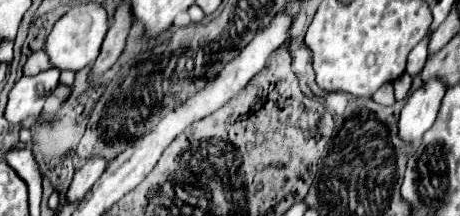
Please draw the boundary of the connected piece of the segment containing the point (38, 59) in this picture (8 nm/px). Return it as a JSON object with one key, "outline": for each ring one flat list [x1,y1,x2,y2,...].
{"outline":[[39,50,39,52,33,52,33,54,27,58,25,68,23,68,23,74,25,74,25,76,35,76,35,74,47,70,49,66,51,66,51,64,49,64,47,54,45,54,43,50]]}

